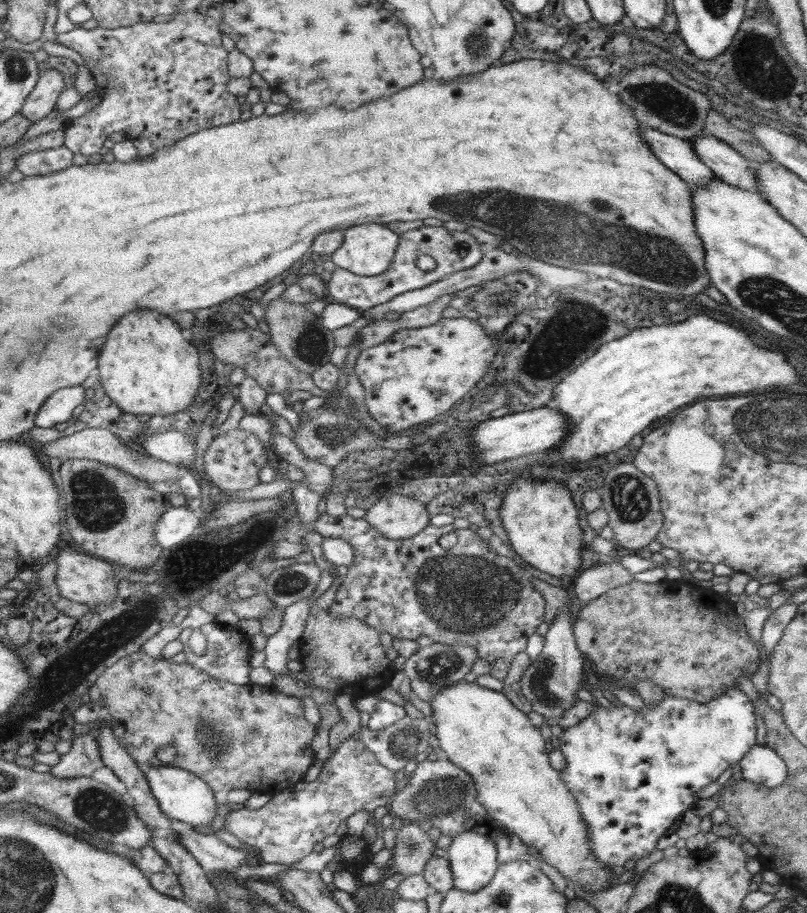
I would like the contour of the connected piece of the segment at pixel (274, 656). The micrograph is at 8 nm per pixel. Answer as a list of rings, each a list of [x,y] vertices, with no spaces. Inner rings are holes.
[[[312,595],[291,604],[284,609],[284,616],[281,627],[266,642],[264,654],[266,661],[264,666],[274,674],[284,674],[289,672],[294,675],[286,667],[288,660],[288,651],[293,645],[299,643],[303,637],[305,626],[310,614],[309,602],[312,601]]]

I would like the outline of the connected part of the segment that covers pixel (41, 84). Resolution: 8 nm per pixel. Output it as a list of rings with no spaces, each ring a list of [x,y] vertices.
[[[56,69],[41,70],[34,90],[26,97],[21,114],[32,123],[55,110],[60,93],[65,89],[64,77]]]

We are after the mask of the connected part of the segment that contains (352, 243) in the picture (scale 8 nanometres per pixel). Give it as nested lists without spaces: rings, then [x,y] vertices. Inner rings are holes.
[[[354,225],[343,230],[342,244],[332,253],[331,260],[337,267],[345,268],[358,276],[376,276],[392,264],[398,243],[399,234],[392,232],[386,225]]]

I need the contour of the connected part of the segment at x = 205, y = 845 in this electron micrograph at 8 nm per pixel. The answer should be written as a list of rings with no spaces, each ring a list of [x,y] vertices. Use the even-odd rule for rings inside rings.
[[[188,831],[178,833],[180,844],[192,853],[206,874],[216,870],[236,871],[248,855],[245,847],[235,848],[224,843],[216,834]]]

